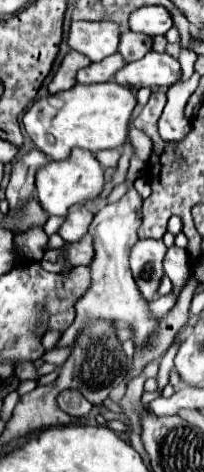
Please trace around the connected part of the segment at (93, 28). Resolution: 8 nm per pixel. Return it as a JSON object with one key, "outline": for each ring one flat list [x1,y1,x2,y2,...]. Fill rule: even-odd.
{"outline":[[73,21,69,47,87,55,91,61,101,61,117,51,119,37,119,25,113,21]]}

